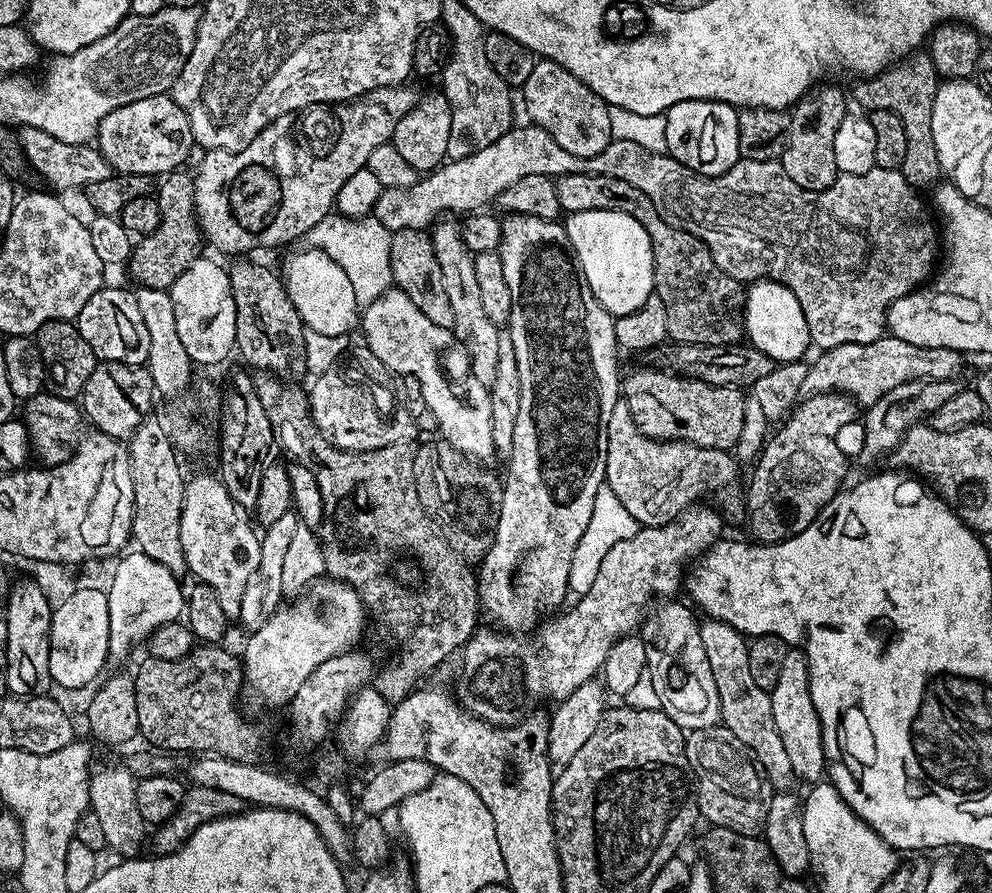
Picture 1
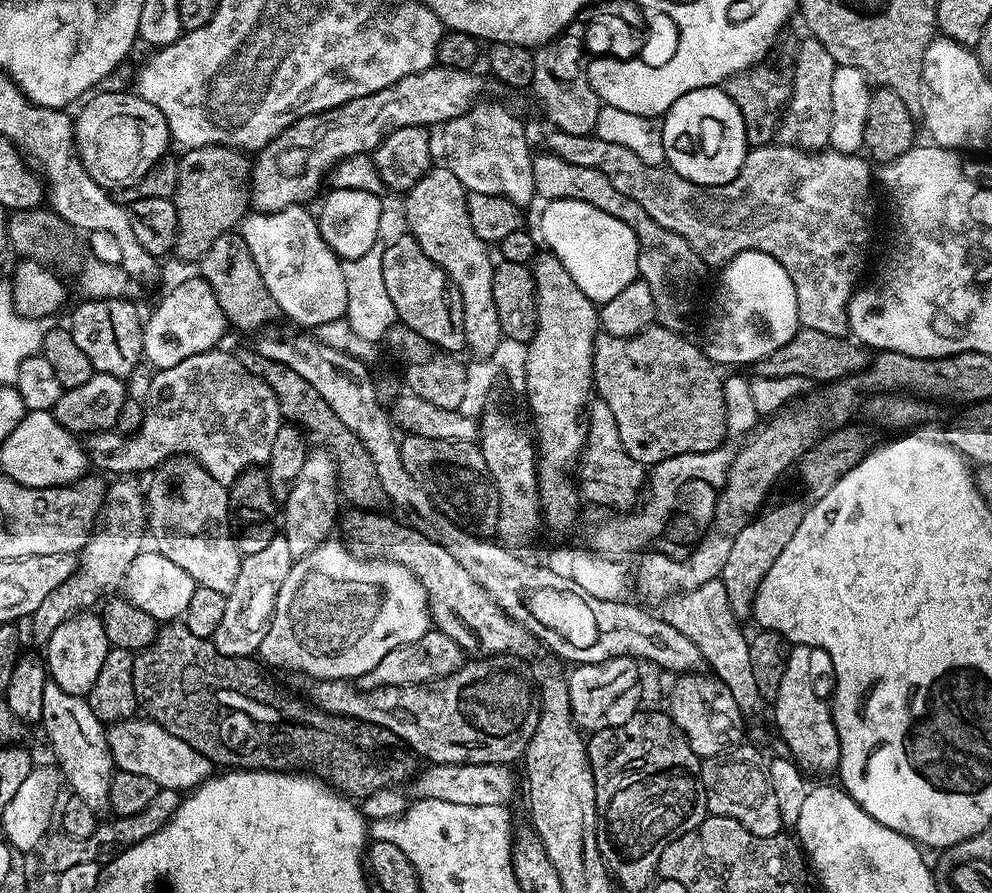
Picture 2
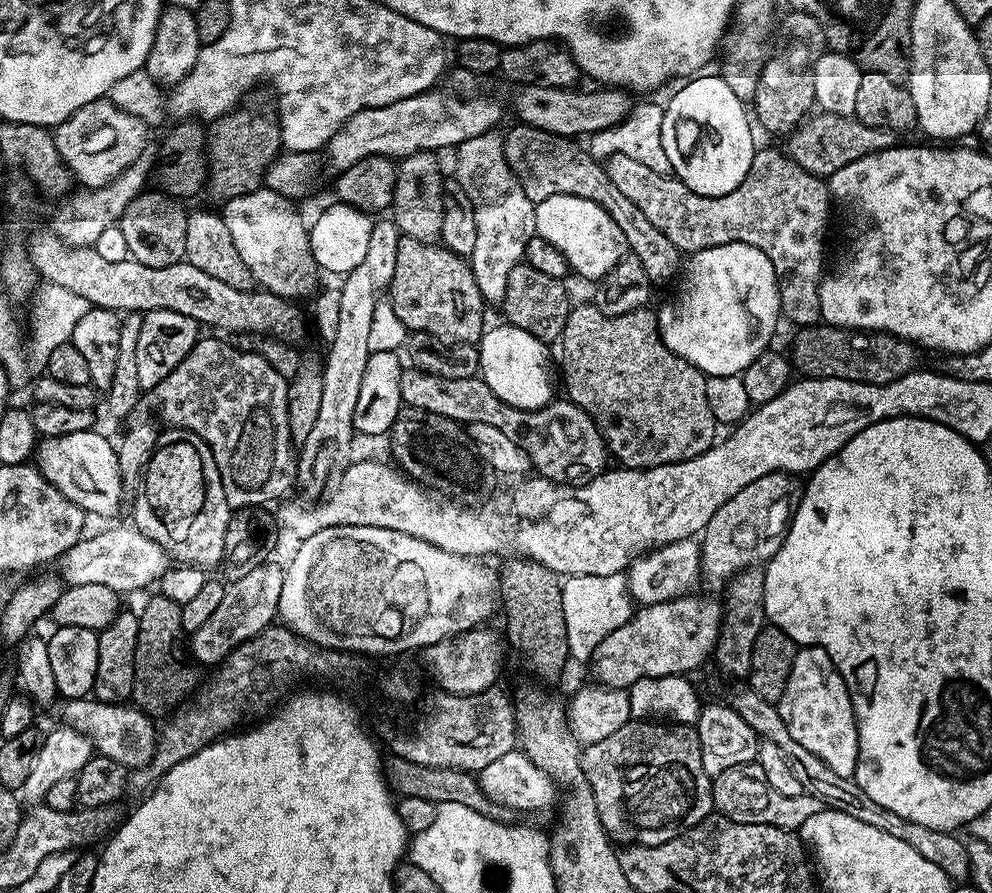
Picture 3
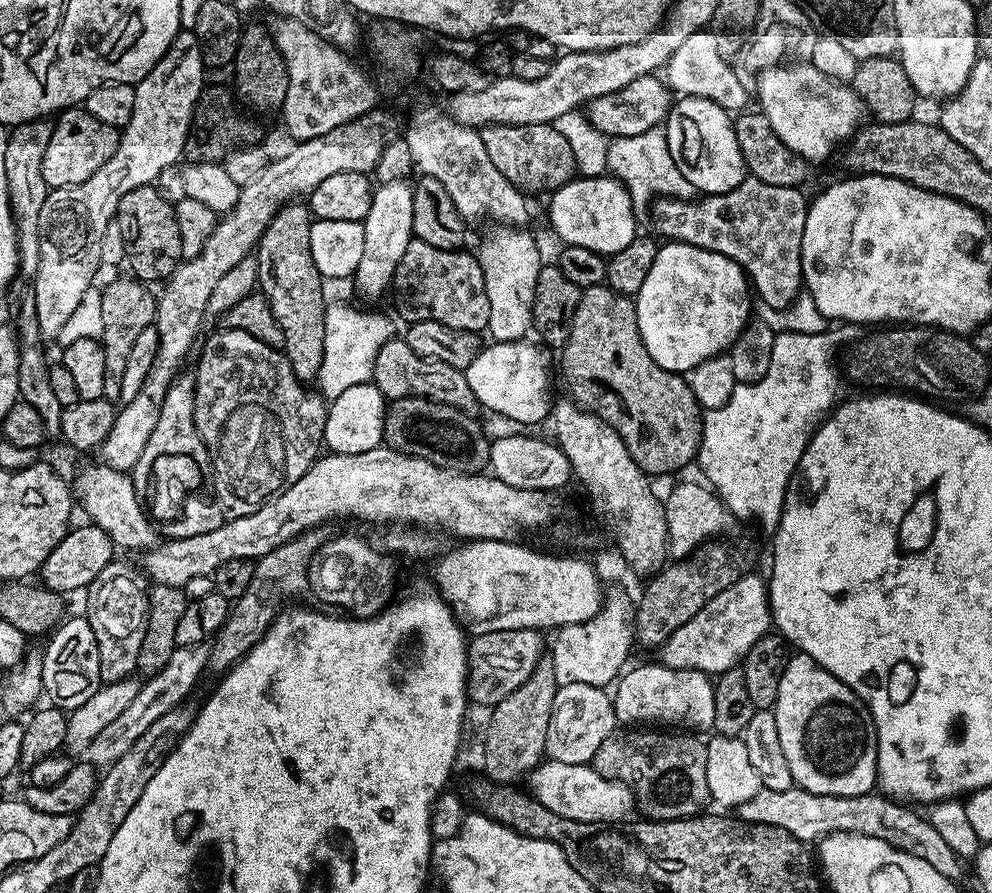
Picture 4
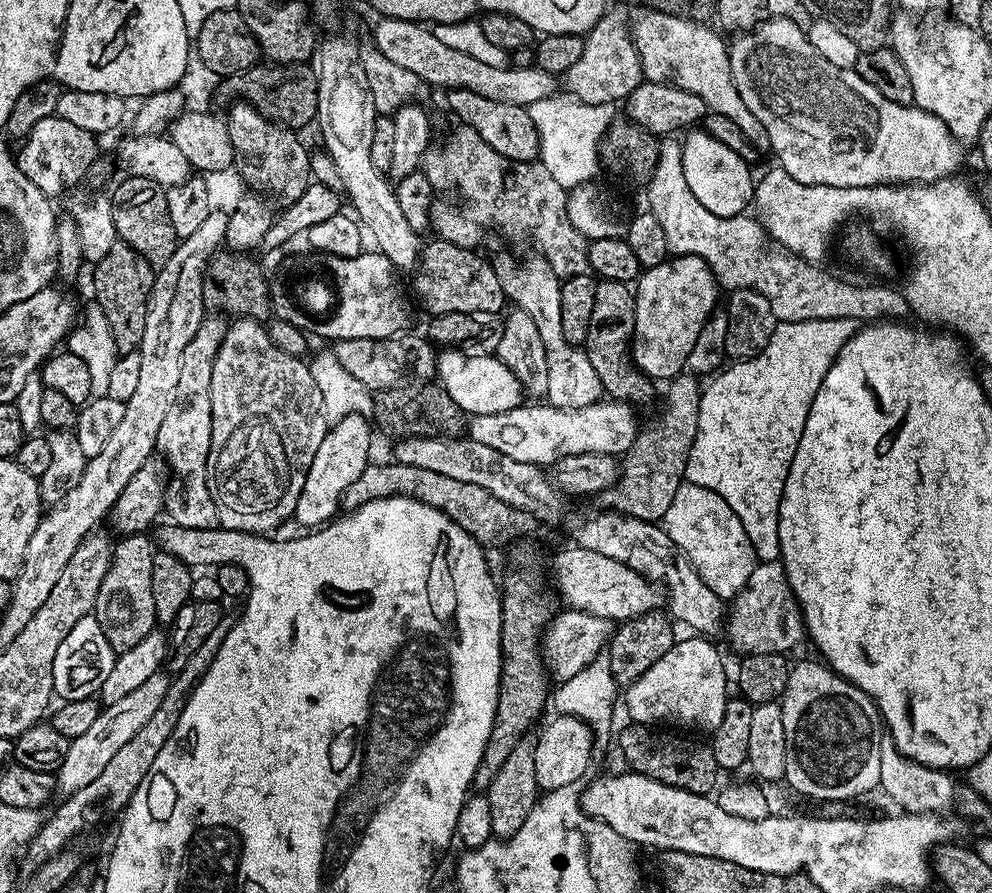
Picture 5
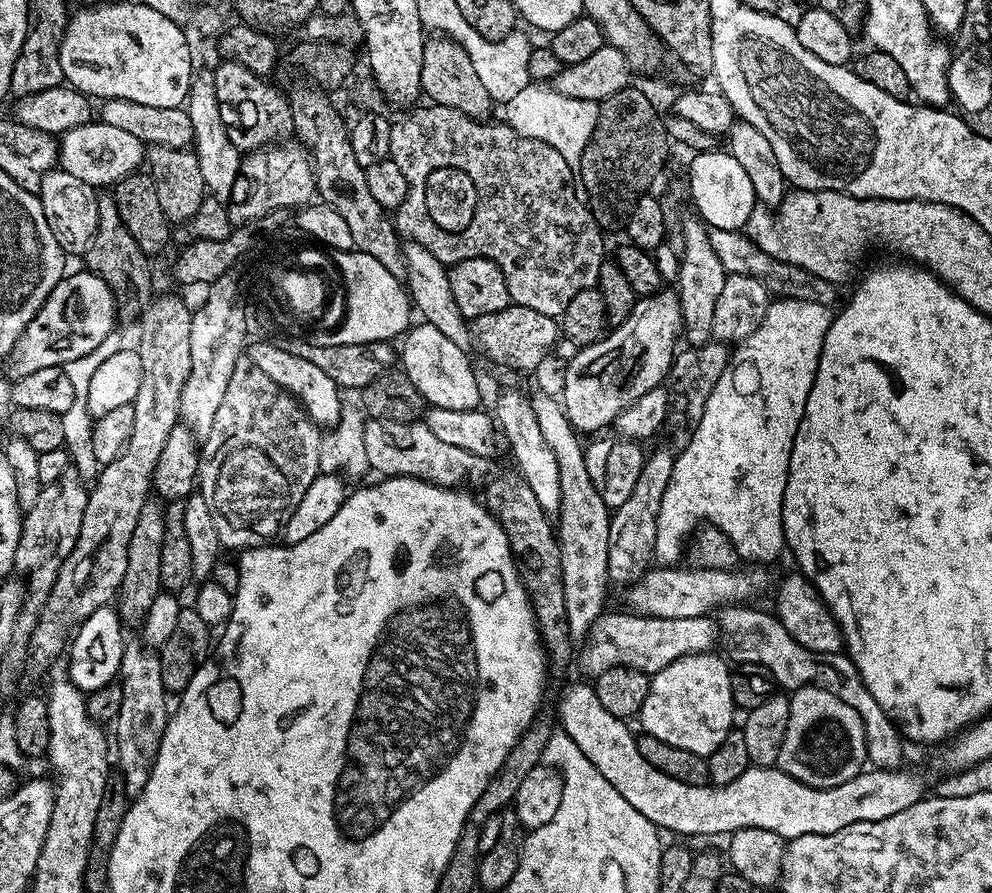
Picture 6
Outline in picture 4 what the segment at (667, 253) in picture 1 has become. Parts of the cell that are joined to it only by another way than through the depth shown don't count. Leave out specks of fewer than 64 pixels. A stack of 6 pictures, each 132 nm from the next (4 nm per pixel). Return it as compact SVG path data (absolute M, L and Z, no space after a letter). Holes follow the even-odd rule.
M491 124L479 129L482 146L490 154L490 162L502 170L502 174L514 187L525 194L545 192L551 194L577 175L577 166L570 143L555 129L554 124L510 126Z

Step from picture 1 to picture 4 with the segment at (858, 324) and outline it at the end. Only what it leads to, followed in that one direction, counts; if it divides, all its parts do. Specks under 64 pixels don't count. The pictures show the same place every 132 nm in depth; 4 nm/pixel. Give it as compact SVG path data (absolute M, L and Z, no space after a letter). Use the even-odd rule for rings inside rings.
M748 176L729 192L691 200L657 199L650 213L664 238L728 256L747 272L751 287L757 293L764 292L763 304L788 308L804 288L802 230L806 230L809 201L800 191L799 187L770 186Z

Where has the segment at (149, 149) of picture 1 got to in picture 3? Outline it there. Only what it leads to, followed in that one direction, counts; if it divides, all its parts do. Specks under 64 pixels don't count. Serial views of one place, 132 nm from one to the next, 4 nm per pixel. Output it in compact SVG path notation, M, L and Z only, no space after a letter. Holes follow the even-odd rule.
M101 98L82 106L69 120L61 122L55 129L54 139L60 159L64 161L68 171L79 183L80 180L84 183L81 185L85 189L91 190L106 186L111 180L118 178L118 174L122 174L122 170L126 170L133 162L145 155L144 147L148 144L148 132L150 132L149 125L144 121L138 119L134 114L114 106L111 100Z

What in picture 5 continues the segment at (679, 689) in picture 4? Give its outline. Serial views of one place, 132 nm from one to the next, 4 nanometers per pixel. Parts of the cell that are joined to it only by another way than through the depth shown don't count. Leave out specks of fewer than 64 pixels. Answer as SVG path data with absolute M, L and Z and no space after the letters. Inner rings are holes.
M692 634L689 635L689 637L689 640L677 639L675 643L673 643L672 648L666 650L666 654L662 654L662 658L658 658L658 662L654 662L654 666L650 666L650 670L646 670L646 674L642 674L633 684L628 685L622 696L622 704L628 707L627 719L631 721L631 723L647 724L649 726L671 726L676 730L684 730L680 728L693 728L696 732L711 734L718 726L718 722L722 722L722 713L726 711L726 702L730 699L730 692L728 692L728 684L730 688L730 672L724 669L724 660L720 657L719 650L712 645L713 641L711 639L705 638L699 634Z

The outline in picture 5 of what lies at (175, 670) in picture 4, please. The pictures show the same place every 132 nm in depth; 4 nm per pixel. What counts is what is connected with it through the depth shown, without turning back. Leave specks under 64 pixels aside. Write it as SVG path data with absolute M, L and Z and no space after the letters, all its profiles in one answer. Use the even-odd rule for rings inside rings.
M163 671L155 672L142 682L142 686L138 686L138 690L130 690L126 698L118 698L118 702L101 707L94 723L69 743L66 758L62 758L55 773L57 789L71 794L94 782L94 778L98 778L98 774L102 774L102 769L110 763L110 758L114 758L114 754L118 754L118 750L122 750L122 746L126 746L126 742L130 742L130 738L134 738L134 734L138 734L138 730L142 730L147 720L158 711L162 698L166 698L168 682L169 677Z

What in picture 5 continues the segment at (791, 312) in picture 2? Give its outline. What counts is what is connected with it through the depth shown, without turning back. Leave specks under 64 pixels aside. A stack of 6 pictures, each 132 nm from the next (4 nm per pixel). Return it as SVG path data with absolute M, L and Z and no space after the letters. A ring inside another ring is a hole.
M677 256L663 260L658 266L647 269L635 285L636 293L636 329L632 335L630 359L645 376L653 381L667 381L681 375L685 364L698 339L699 331L717 310L716 299L722 295L722 289L716 282L716 275L708 269L708 263L697 256Z

